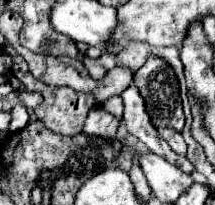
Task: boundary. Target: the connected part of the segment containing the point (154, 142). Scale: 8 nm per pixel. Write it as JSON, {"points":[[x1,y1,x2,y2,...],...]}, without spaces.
{"points":[[129,85,121,93,121,97,123,97,123,103,125,103,125,125,127,125,127,131,131,135,135,135,137,139,141,139,149,147,149,151,153,151,155,155,161,155,163,159,167,159,169,163,177,165,185,173,191,173,193,171,193,165,187,161,187,157,173,153,173,149,169,149,167,141,163,141,157,135,157,129,153,127,147,111,145,111,145,103,139,97,137,87,135,85]]}

